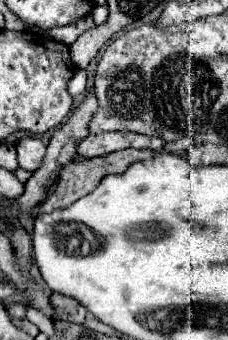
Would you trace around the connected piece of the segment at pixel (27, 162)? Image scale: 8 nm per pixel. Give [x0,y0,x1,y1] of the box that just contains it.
[17,136,45,172]

